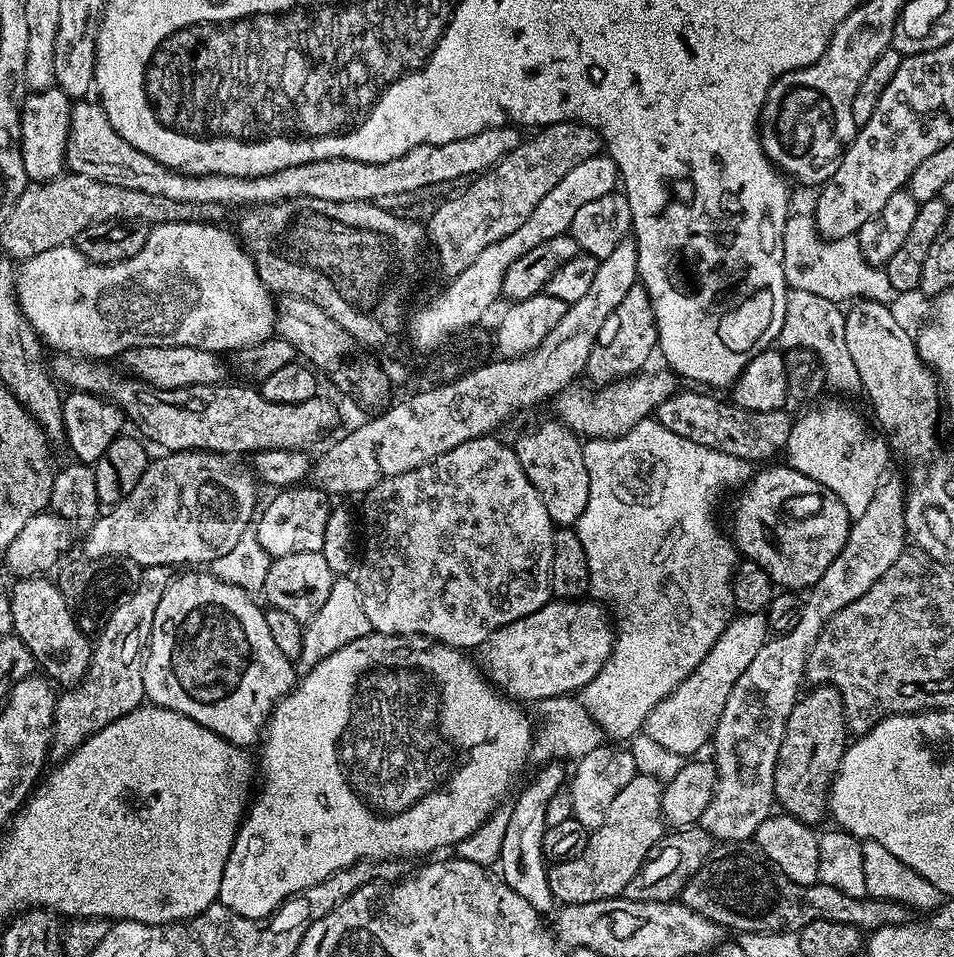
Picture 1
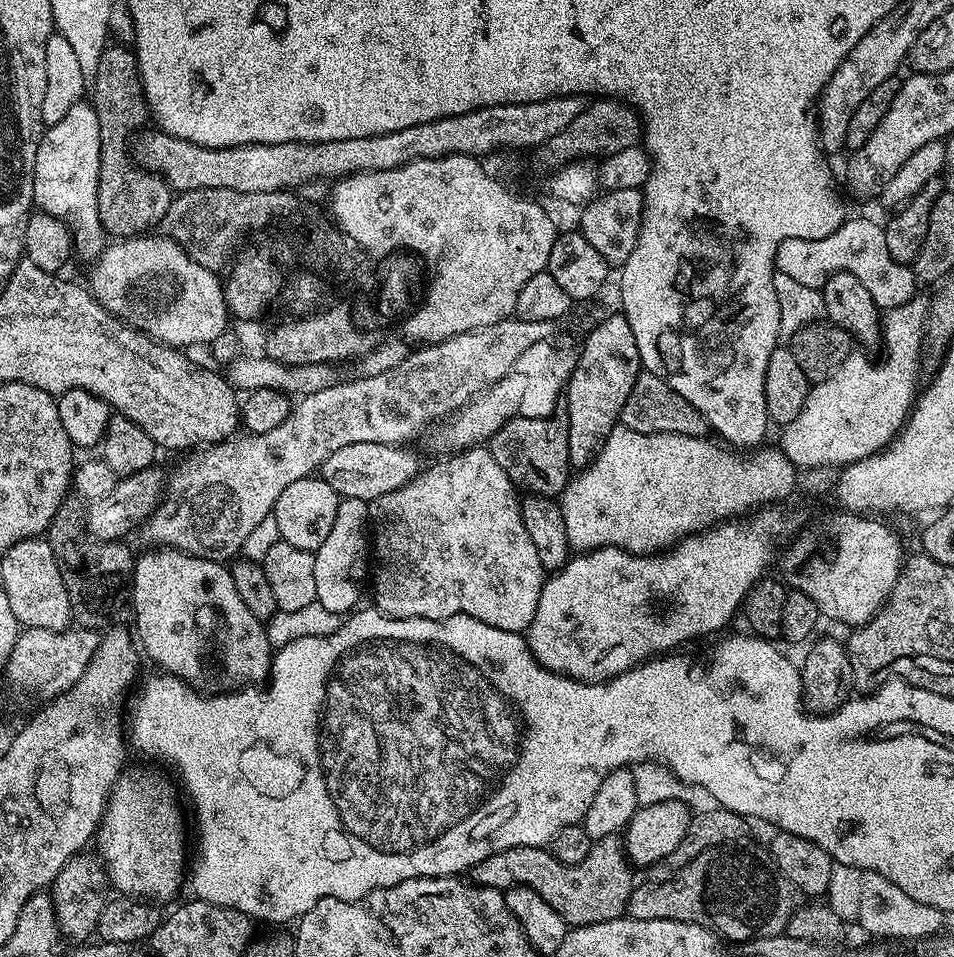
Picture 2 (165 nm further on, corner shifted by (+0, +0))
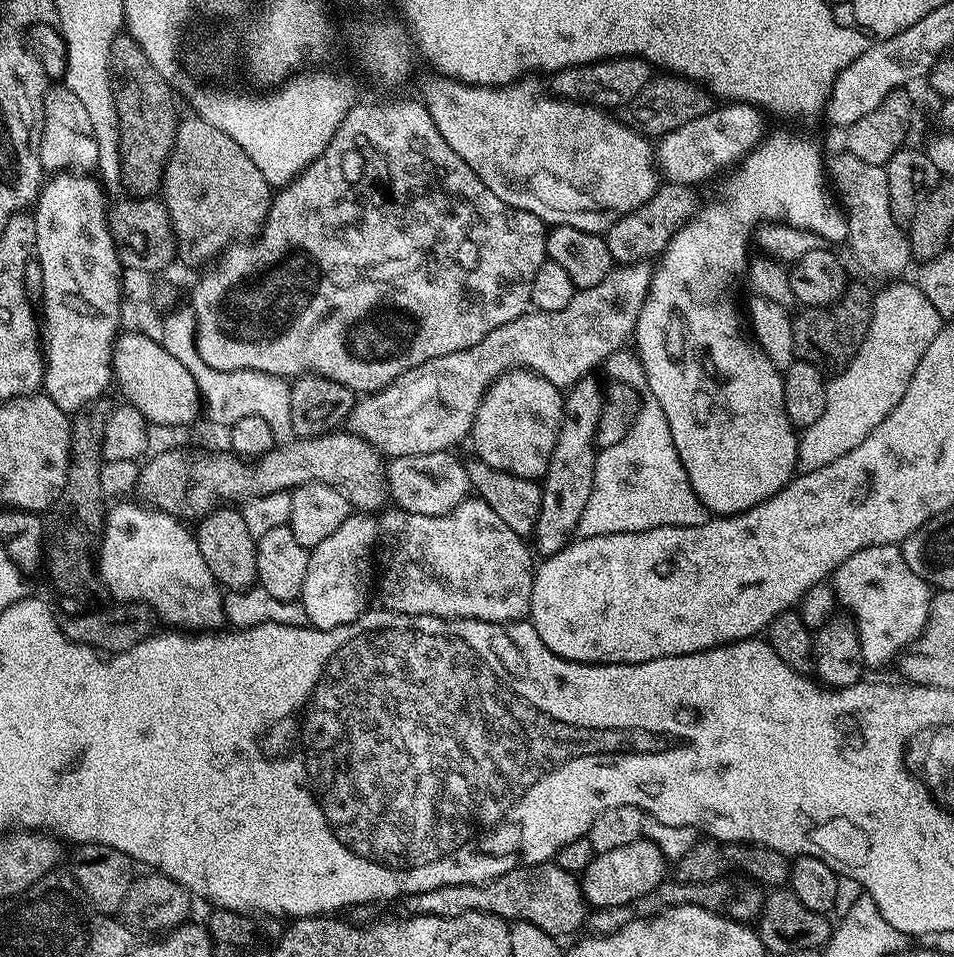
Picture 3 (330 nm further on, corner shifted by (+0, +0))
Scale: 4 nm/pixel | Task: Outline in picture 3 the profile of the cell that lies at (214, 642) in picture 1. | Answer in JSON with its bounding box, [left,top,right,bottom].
[98,502,226,634]

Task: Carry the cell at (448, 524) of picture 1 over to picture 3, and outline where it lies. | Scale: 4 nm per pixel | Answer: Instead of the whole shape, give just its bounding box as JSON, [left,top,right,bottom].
[379,498,534,624]

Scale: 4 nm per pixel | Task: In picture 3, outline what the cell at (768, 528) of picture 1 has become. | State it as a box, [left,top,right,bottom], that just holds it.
[830,544,934,669]

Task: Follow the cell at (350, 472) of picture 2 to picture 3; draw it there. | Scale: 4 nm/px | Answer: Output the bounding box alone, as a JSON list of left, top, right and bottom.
[386,451,472,516]

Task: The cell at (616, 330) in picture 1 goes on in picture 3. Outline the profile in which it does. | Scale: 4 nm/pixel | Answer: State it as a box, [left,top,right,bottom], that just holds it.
[534,374,606,557]

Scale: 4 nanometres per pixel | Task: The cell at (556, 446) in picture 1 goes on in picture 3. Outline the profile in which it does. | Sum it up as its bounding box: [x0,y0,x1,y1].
[470,368,565,481]

